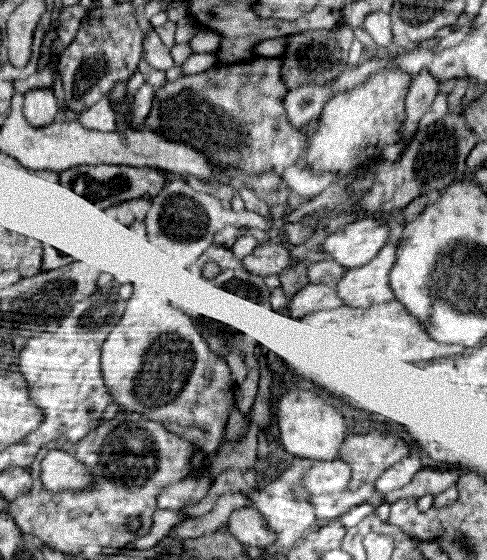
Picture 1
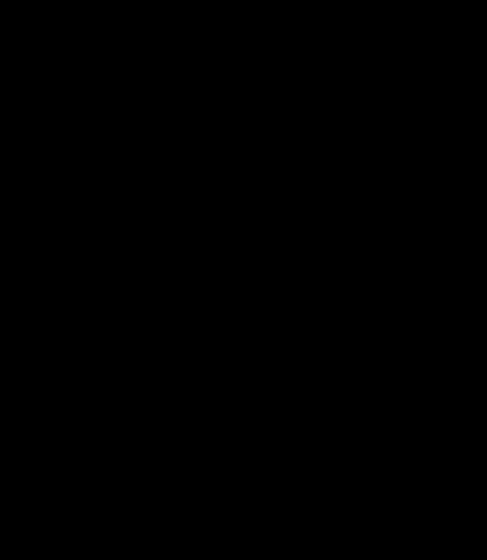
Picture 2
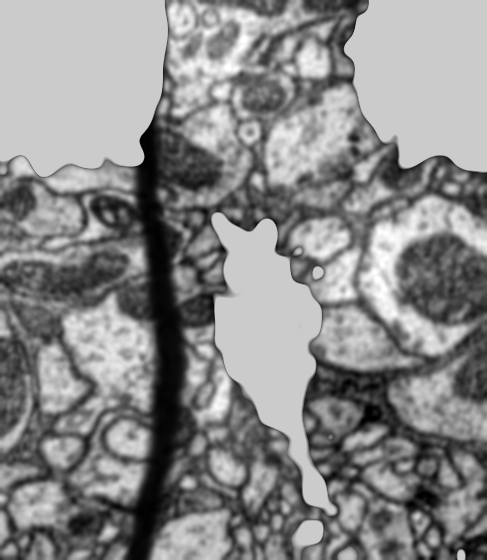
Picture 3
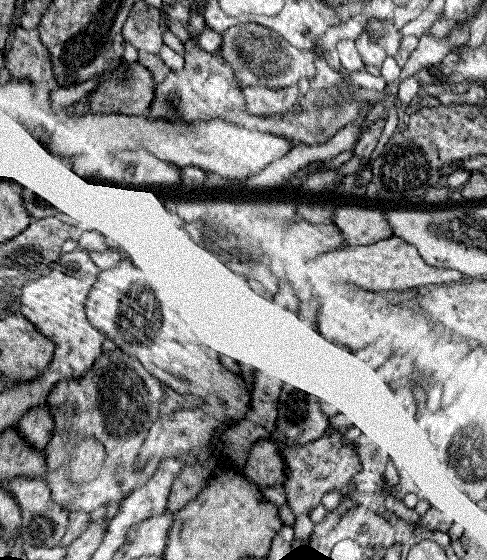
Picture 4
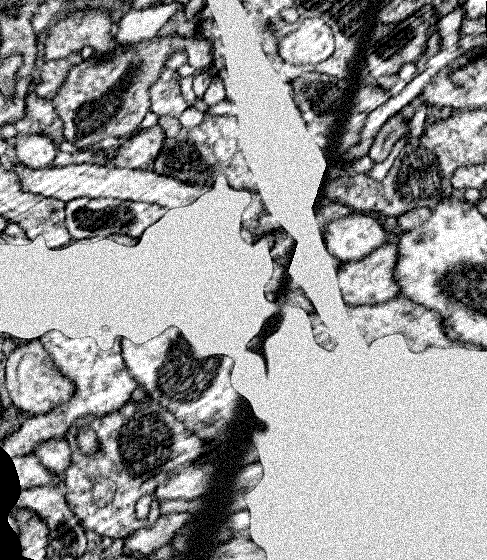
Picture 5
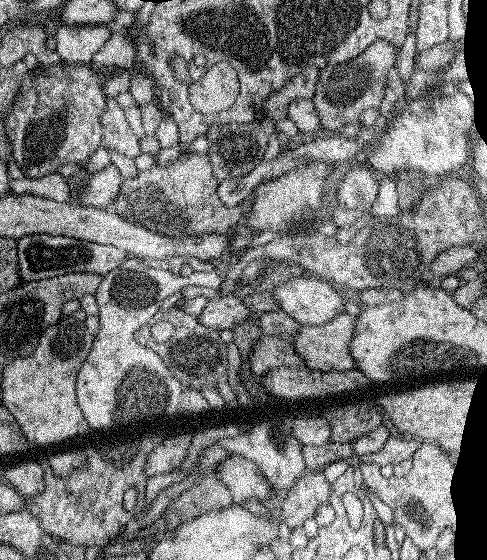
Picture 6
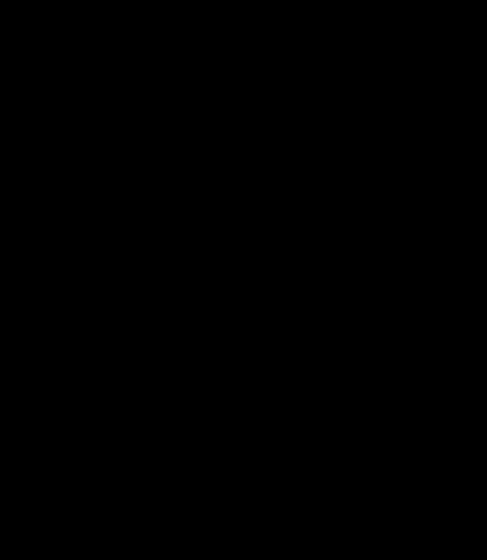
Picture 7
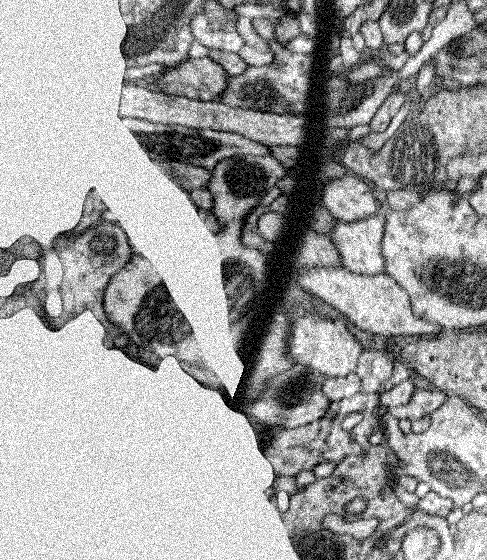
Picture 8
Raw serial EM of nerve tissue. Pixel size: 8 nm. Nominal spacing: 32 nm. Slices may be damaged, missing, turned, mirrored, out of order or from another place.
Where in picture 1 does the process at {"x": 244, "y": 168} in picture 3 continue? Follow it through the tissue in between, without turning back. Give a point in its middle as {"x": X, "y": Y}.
{"x": 231, "y": 116}

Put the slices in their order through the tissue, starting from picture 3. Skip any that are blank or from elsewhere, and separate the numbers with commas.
3, 1, 6, 5, 8, 4

